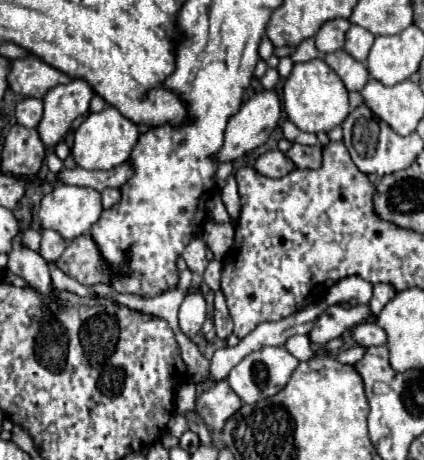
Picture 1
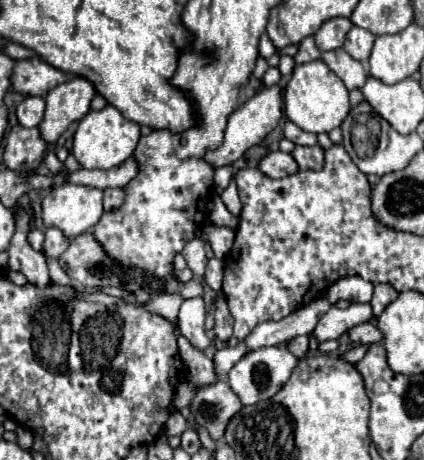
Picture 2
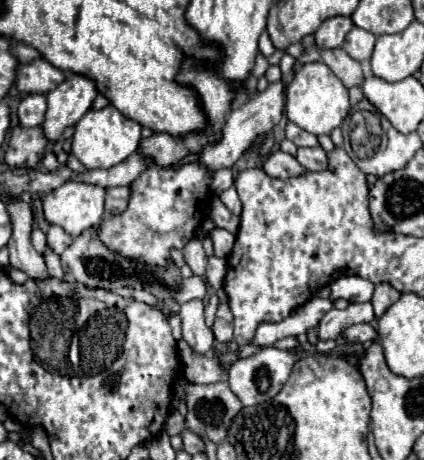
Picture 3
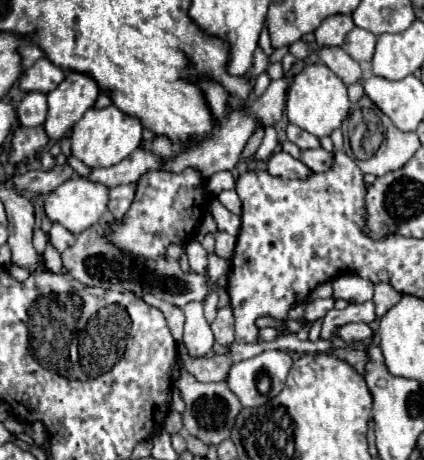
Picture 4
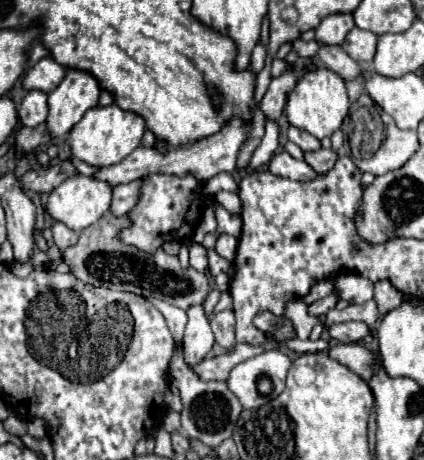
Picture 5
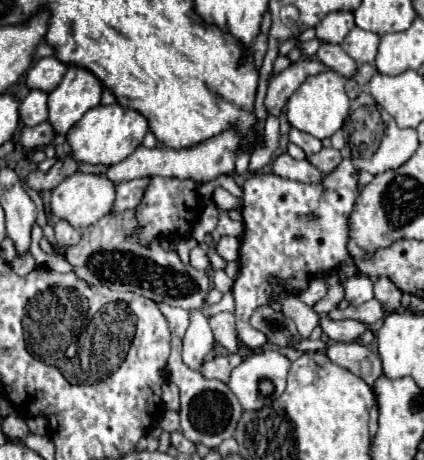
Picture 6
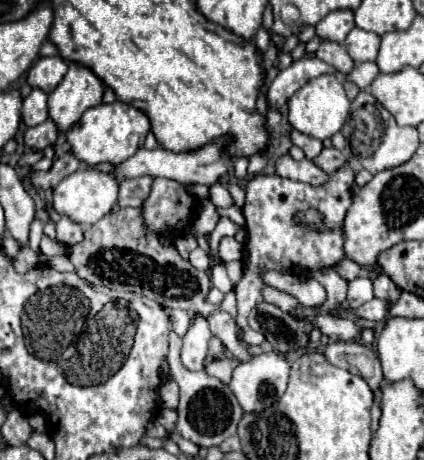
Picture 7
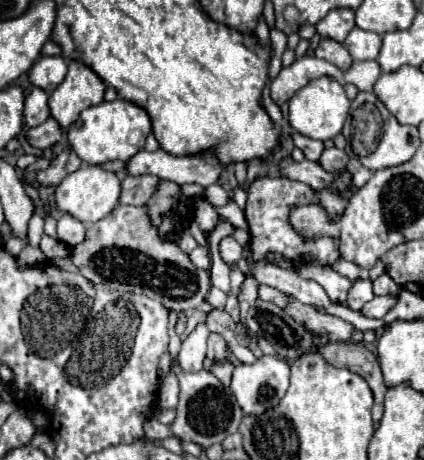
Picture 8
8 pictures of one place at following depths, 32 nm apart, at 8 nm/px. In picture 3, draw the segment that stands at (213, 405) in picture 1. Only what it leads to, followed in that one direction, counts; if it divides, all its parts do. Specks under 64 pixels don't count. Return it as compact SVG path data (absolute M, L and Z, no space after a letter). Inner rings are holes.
M180 380L186 384L186 406L188 406L188 414L186 414L186 426L188 430L192 430L198 436L206 436L212 442L222 442L226 438L228 432L228 424L232 422L232 418L240 412L242 404L238 400L238 396L230 390L226 380L220 380L216 384L190 384L188 380Z

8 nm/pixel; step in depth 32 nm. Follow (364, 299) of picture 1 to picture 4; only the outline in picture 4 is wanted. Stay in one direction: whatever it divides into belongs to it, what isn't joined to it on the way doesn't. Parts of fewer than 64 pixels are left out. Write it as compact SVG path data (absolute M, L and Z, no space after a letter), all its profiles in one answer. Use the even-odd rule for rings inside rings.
M344 274L332 280L332 290L334 298L344 298L348 302L368 302L372 300L374 284L356 274Z

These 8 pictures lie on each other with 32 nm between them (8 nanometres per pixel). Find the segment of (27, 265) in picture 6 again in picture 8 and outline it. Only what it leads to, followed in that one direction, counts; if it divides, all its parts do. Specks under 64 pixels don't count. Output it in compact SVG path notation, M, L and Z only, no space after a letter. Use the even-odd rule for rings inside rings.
M24 246L22 248L22 252L16 256L16 264L18 264L18 268L30 268L30 266L36 266L36 264L40 264L44 260L44 254L42 254L42 250L40 248L32 248L32 246Z

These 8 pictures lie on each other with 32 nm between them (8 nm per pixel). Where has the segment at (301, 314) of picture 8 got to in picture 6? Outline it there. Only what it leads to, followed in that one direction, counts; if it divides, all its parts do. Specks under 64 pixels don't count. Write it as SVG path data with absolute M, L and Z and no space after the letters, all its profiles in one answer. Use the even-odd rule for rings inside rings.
M320 316L320 326L324 334L328 334L328 338L334 342L354 342L368 330L364 322L358 322L358 320L334 322L334 320L328 320L328 316Z

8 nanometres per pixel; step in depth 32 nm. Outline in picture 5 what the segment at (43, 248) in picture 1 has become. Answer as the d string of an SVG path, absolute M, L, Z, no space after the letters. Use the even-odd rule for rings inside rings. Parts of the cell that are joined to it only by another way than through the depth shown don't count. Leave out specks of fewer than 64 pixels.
M56 222L56 224L52 226L52 236L54 236L54 244L56 244L60 250L76 244L76 240L78 240L78 232L72 232L70 228L64 228L64 224L60 224L60 222Z

